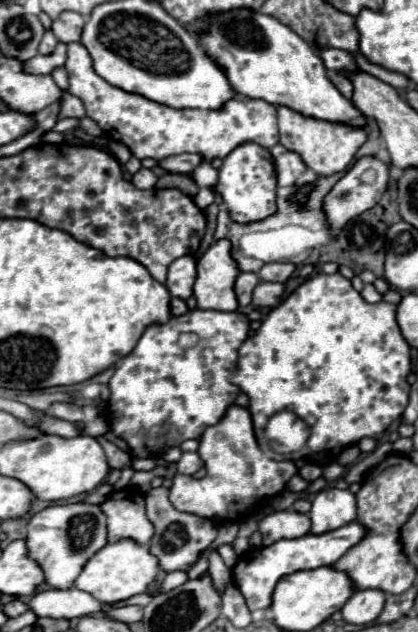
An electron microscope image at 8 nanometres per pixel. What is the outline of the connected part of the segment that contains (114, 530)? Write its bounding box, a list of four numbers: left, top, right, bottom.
[101,489,153,545]

